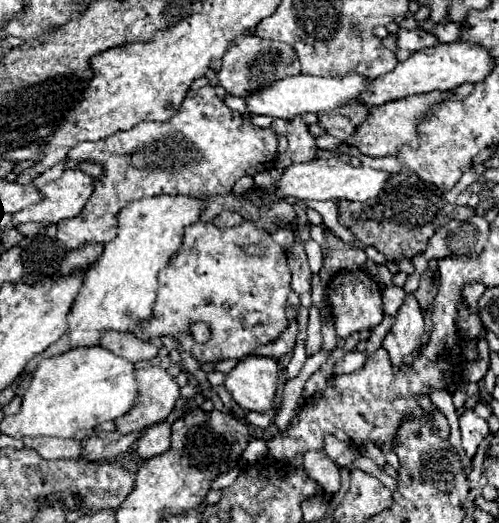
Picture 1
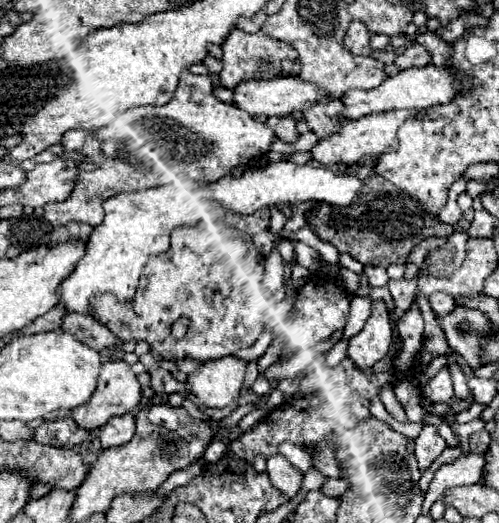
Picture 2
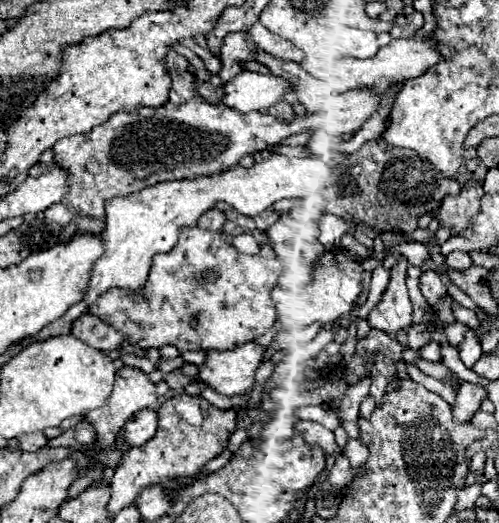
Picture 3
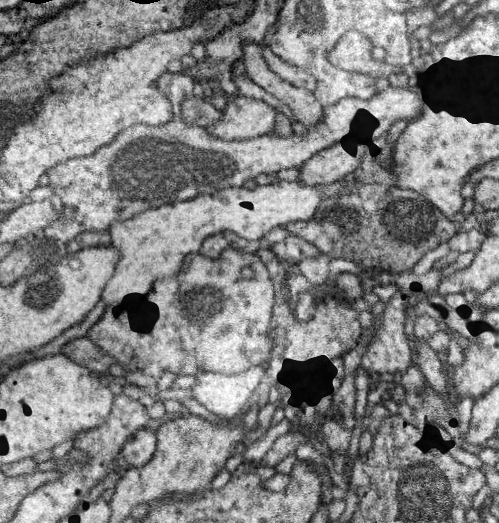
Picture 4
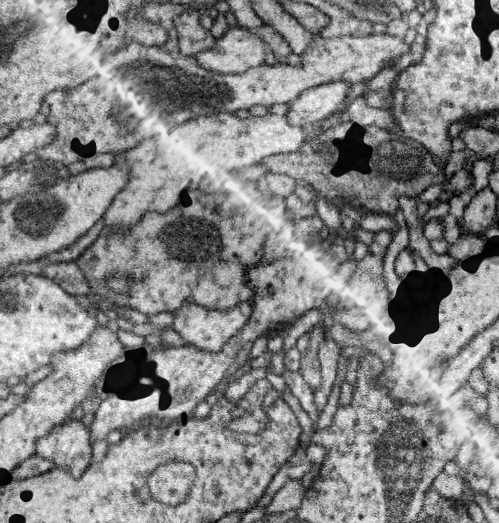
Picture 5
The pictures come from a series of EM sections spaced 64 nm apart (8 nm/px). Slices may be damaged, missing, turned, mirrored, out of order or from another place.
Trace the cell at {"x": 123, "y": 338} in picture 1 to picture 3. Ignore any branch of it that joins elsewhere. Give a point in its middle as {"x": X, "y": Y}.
{"x": 88, "y": 329}

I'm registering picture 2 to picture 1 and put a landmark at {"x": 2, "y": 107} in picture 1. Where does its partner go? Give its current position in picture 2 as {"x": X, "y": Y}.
{"x": 4, "y": 83}

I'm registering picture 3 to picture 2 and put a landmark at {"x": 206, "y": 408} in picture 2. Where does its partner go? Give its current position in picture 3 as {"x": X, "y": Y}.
{"x": 227, "y": 398}

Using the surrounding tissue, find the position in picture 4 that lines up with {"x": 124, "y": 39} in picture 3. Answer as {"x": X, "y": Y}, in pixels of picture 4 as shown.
{"x": 130, "y": 61}

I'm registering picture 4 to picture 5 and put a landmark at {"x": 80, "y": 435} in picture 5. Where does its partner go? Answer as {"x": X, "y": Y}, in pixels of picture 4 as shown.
{"x": 103, "y": 509}

